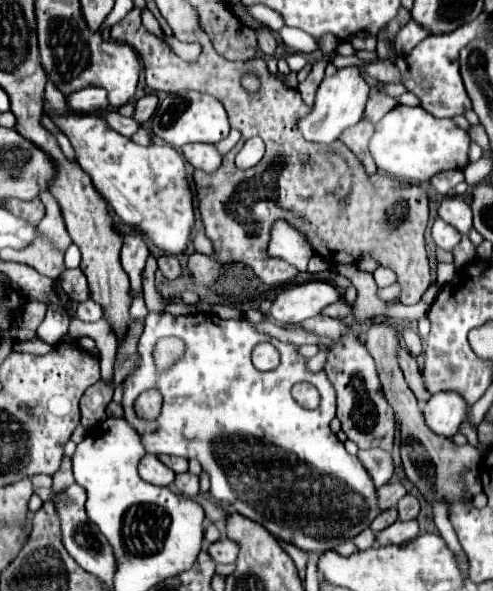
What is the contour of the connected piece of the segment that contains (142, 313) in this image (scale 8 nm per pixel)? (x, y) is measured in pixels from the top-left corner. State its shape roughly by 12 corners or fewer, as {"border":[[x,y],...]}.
{"border":[[143,290],[131,304],[131,320],[143,320],[147,306]]}

